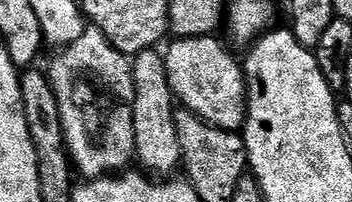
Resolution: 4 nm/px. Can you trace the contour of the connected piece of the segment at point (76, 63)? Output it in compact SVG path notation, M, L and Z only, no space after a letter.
M85 27L82 35L72 41L71 44L63 45L60 52L52 60L52 65L46 68L48 81L52 83L54 98L58 100L58 114L62 118L62 130L64 131L64 141L68 147L68 154L72 157L72 167L77 173L81 172L84 180L99 180L101 176L111 176L119 174L129 167L128 163L133 163L136 154L136 143L134 142L134 78L132 77L132 61L127 56L123 56L108 39L100 33L97 28Z

